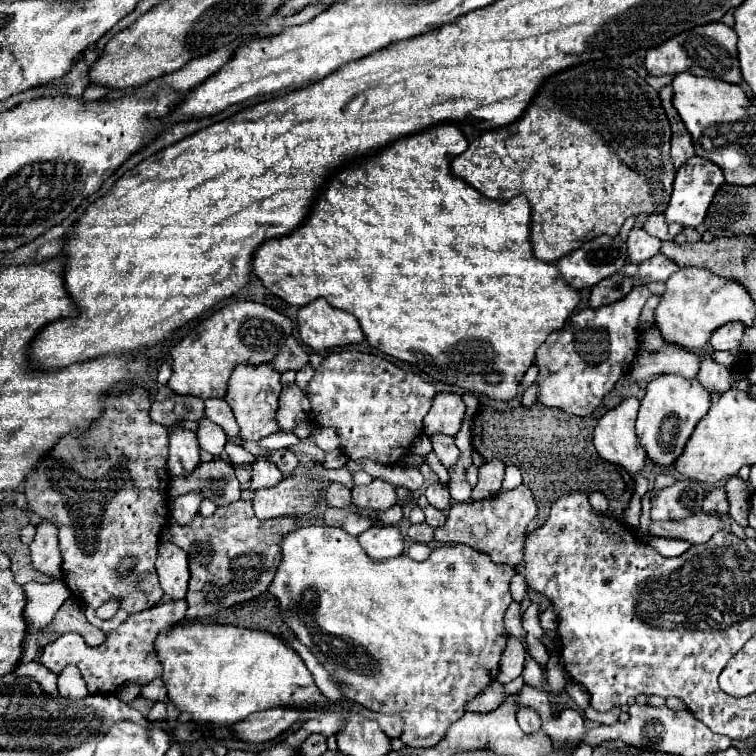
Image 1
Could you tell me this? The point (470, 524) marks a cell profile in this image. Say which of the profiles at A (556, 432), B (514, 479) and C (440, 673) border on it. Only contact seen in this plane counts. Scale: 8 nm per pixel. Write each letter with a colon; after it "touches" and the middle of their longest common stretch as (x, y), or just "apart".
A: touches (535, 504)
B: touches (511, 489)
C: touches (481, 552)

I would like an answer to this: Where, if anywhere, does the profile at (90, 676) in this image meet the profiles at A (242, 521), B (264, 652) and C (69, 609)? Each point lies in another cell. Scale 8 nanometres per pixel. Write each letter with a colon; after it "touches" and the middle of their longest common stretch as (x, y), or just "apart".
A: touches (186, 609)
B: touches (154, 646)
C: touches (77, 634)

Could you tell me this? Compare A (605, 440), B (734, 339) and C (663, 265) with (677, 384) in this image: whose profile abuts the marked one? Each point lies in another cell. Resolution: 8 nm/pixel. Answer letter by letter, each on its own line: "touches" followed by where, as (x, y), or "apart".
A: touches (637, 433)
B: apart
C: apart

